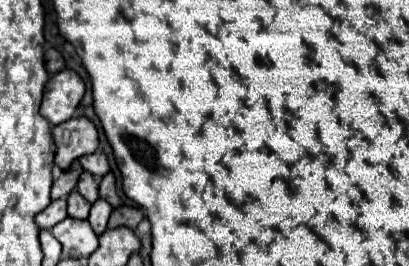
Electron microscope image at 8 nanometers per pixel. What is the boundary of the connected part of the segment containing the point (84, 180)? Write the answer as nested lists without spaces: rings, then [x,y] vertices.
[[[83,172],[81,174],[81,178],[79,178],[79,184],[77,184],[77,190],[79,190],[79,194],[83,194],[83,198],[87,200],[87,202],[95,202],[97,198],[99,198],[99,190],[97,190],[97,178],[95,176],[91,176],[91,174],[87,174],[87,172]]]

